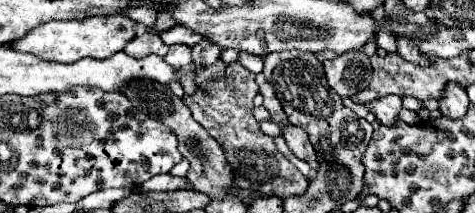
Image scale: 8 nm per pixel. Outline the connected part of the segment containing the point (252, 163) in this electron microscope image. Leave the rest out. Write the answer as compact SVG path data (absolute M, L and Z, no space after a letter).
M232 63L232 81L228 81L228 85L204 85L204 89L198 89L194 95L184 95L182 99L194 119L222 145L228 161L236 169L236 181L240 181L242 189L276 197L300 197L308 187L308 179L276 149L274 139L260 131L252 115L256 93L258 85L254 73L240 63Z

